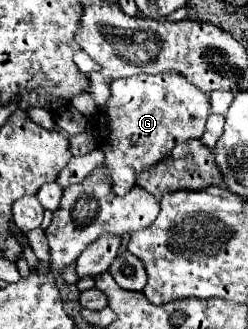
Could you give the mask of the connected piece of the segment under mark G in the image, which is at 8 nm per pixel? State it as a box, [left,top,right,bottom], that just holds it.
[103,71,211,195]

